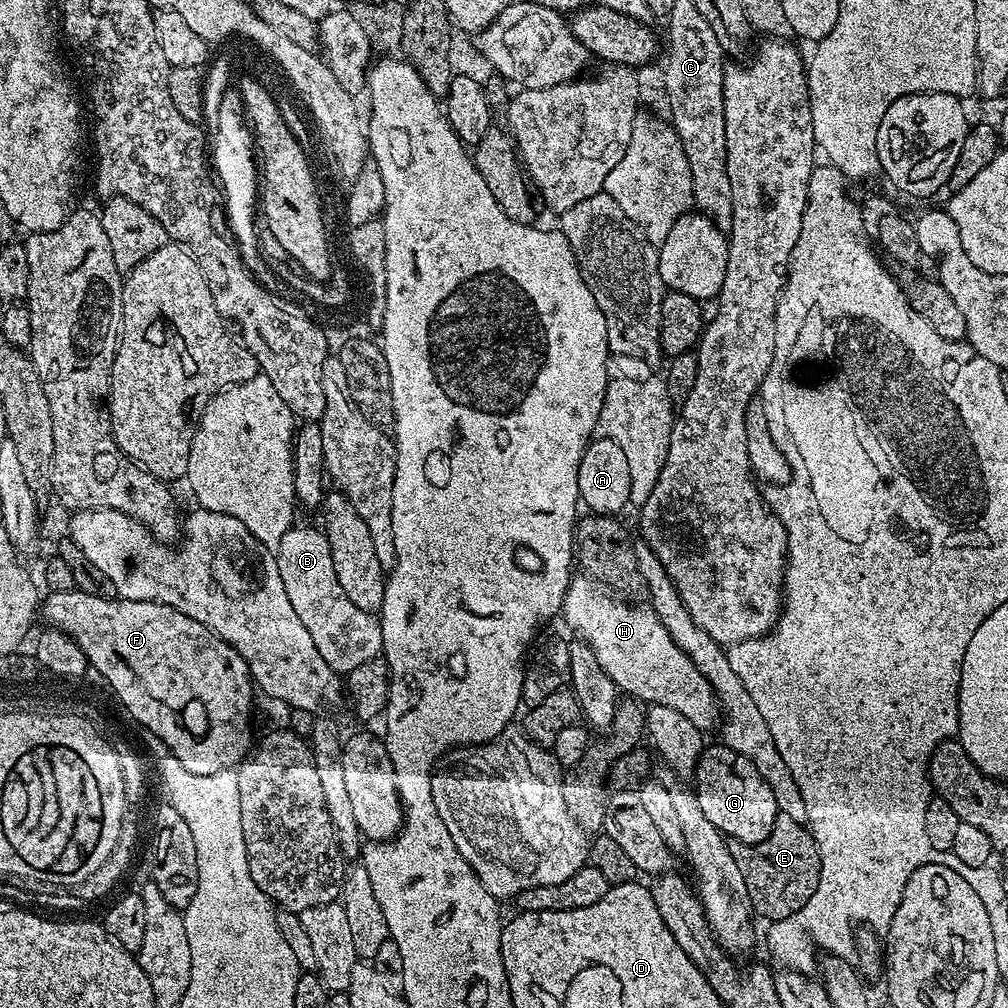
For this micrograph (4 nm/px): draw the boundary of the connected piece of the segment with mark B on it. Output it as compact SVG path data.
M319 527L288 528L276 544L274 555L294 614L302 618L302 626L306 626L314 646L318 646L318 654L326 658L335 672L346 674L354 670L354 666L362 666L362 662L370 662L381 655L384 643L379 619L373 613L360 610L350 598L346 598L338 574L334 574L330 542Z

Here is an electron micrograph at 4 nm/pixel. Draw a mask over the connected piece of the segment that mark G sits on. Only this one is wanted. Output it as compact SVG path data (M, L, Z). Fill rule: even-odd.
M709 743L700 755L700 761L696 763L695 780L694 791L703 813L724 836L733 841L750 845L760 844L768 837L776 821L777 809L774 795L771 794L771 788L763 780L762 774L755 769L750 760L747 760L742 754L728 749L724 743Z

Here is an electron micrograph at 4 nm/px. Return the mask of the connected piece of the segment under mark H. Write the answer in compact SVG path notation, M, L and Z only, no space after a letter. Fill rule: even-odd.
M586 576L573 577L564 603L568 612L563 621L579 639L592 649L600 666L612 679L619 691L644 704L668 706L689 718L701 731L717 725L720 718L719 702L711 684L689 656L670 638L652 609L628 606L610 598Z

